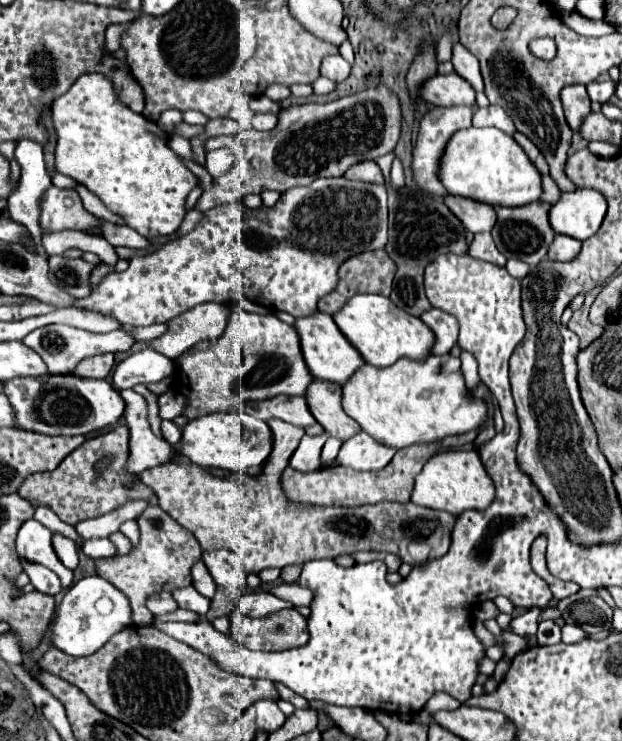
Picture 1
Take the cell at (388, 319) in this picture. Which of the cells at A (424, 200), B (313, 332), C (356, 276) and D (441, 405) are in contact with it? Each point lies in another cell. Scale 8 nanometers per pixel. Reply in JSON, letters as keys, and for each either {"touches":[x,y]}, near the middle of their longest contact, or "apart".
{"A":{"touches":[402,309]},"B":{"touches":[346,339]},"C":{"touches":[359,293]},"D":{"touches":[396,361]}}

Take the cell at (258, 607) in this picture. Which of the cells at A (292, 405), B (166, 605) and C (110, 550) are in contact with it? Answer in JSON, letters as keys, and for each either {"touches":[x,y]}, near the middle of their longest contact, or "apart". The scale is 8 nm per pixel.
{"A":"apart","B":"apart","C":"apart"}

